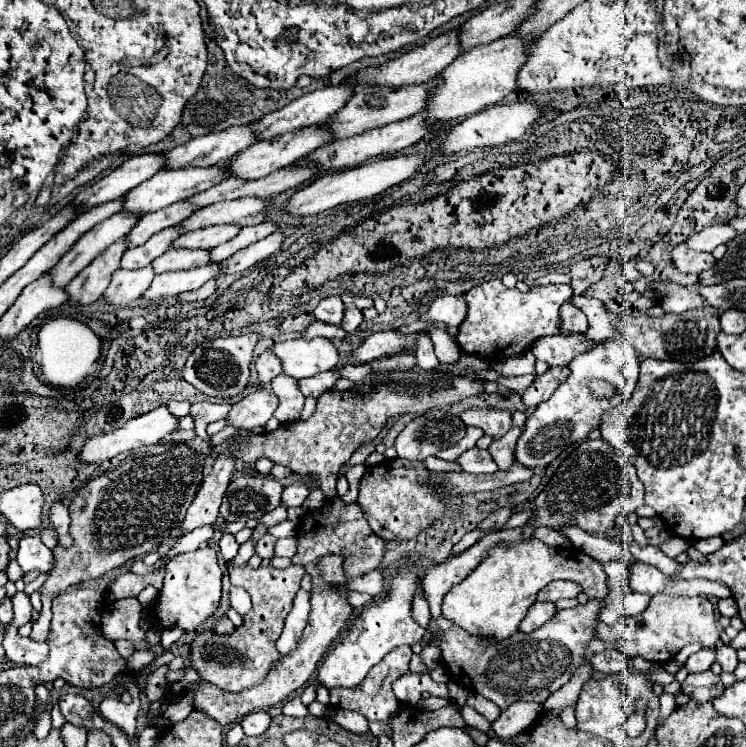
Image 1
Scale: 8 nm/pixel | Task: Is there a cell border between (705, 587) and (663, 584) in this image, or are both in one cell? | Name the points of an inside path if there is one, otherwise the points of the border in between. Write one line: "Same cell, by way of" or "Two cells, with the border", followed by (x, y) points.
Same cell, by way of (684, 586)

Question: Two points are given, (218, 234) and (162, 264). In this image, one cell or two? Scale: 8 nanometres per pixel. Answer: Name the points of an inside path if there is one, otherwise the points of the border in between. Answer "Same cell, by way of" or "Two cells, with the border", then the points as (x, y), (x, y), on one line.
Two cells, with the border (169, 250), (175, 250), (175, 248), (190, 248), (191, 250), (209, 250)

